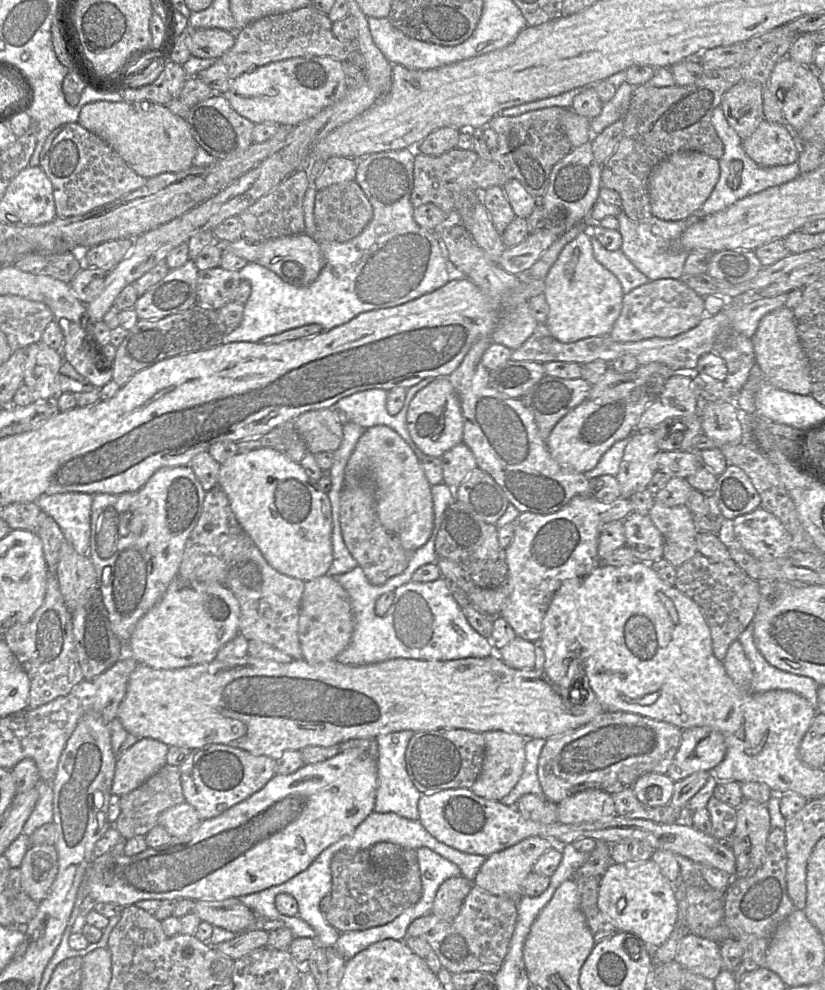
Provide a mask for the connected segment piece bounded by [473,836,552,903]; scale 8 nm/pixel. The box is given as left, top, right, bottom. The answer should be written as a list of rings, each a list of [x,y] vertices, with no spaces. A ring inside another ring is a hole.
[[[532,836],[523,839],[517,844],[486,857],[480,867],[473,885],[485,890],[492,895],[512,899],[514,902],[522,897],[522,883],[532,871],[538,858],[552,848],[552,840],[545,837]]]

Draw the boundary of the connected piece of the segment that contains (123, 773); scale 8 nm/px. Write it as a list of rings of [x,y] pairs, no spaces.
[[[140,738],[122,754],[118,754],[111,792],[127,794],[167,764],[169,746],[152,738]]]

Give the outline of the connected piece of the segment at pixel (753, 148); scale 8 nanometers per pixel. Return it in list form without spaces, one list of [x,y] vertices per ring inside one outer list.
[[[762,120],[751,136],[742,140],[746,155],[763,167],[776,167],[797,161],[800,147],[794,132],[784,123]]]

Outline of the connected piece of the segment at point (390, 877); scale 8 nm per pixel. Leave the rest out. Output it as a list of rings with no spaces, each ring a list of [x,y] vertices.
[[[403,849],[404,871],[386,874],[372,863],[368,850],[341,850],[331,860],[332,902],[325,913],[329,925],[340,933],[367,930],[393,921],[422,896],[422,883],[416,850]]]

